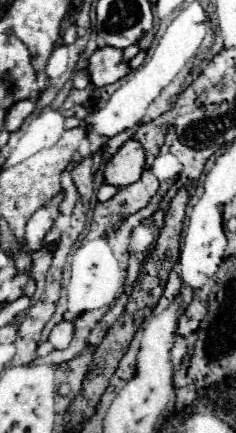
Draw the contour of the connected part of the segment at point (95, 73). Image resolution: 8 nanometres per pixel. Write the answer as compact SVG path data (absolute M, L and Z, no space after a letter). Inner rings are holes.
M104 47L104 49L94 51L94 55L90 57L88 73L96 87L106 87L110 83L116 83L124 75L128 75L130 67L128 67L128 63L122 61L120 49Z

